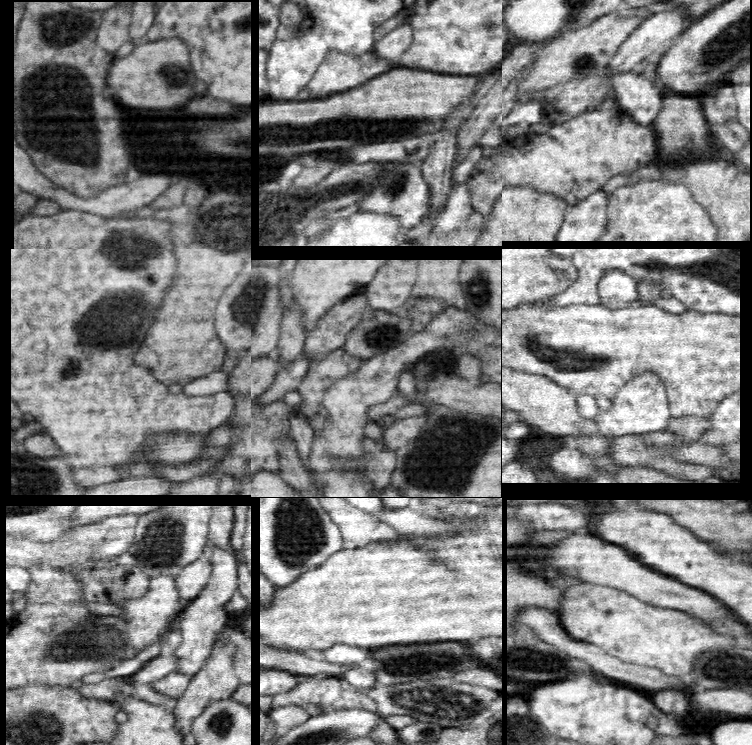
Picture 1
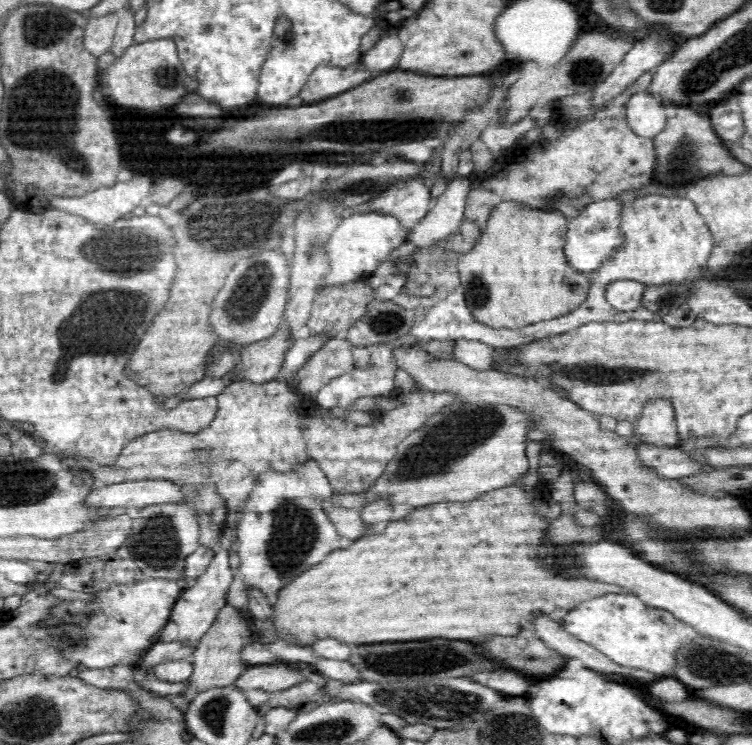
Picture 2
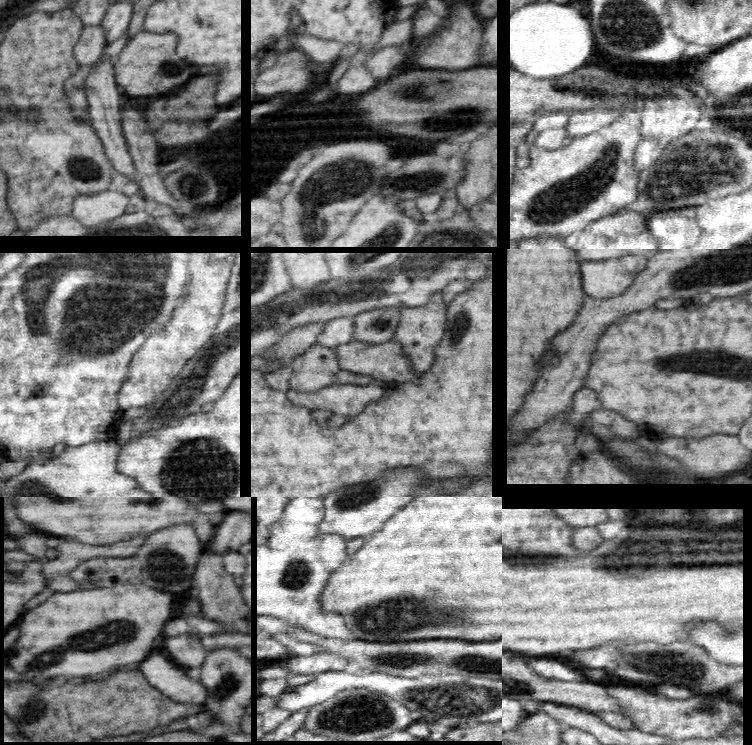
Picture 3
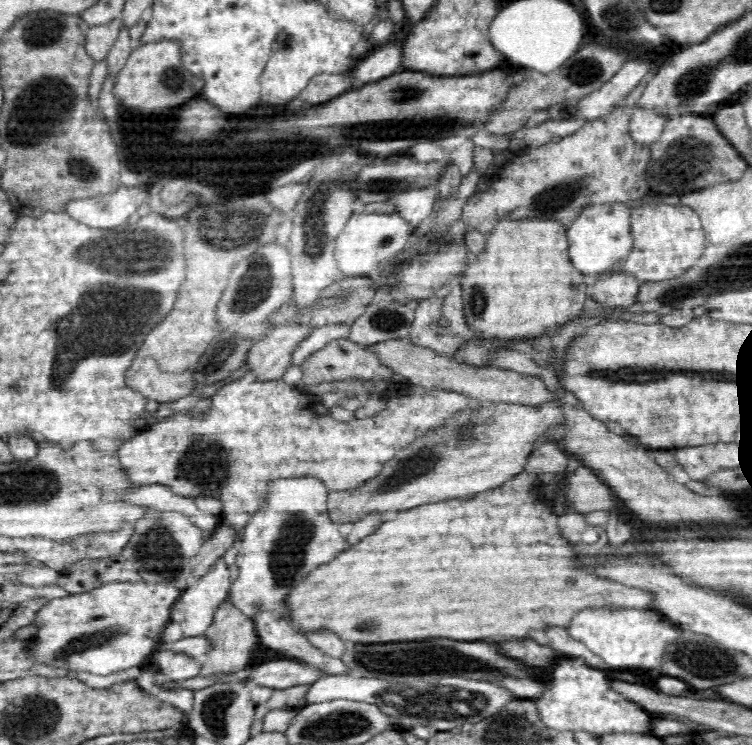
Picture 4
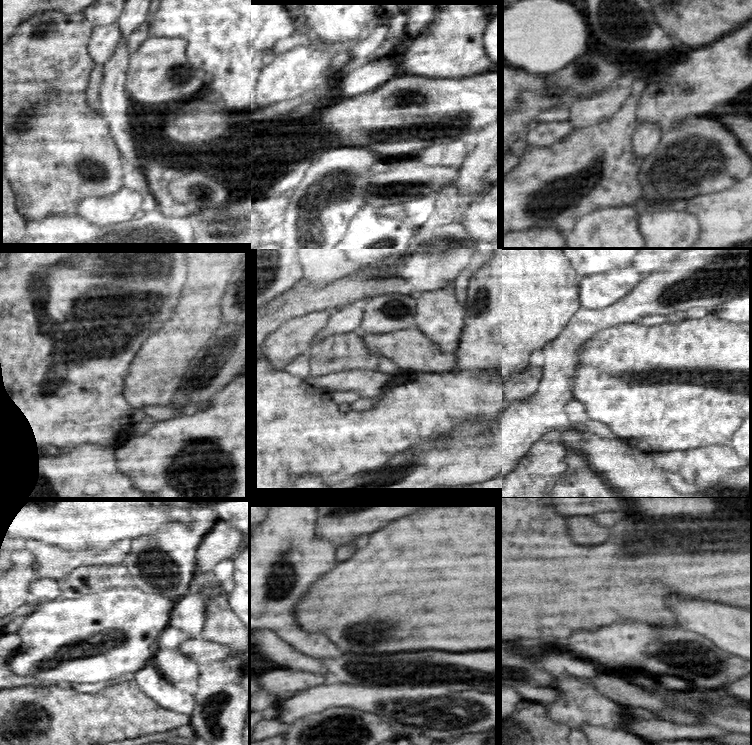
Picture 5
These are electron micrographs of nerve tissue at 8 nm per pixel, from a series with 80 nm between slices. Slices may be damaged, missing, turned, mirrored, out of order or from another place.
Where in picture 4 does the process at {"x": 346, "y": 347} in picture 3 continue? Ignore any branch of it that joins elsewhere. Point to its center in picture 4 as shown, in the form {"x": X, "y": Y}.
{"x": 419, "y": 366}

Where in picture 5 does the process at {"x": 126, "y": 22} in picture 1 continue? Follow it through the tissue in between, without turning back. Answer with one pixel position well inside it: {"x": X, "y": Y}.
{"x": 105, "y": 39}

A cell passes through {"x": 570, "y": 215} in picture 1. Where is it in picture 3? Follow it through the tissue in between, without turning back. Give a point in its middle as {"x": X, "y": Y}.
{"x": 603, "y": 247}

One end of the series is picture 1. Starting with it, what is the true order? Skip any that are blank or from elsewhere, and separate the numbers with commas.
1, 2, 4, 5, 3

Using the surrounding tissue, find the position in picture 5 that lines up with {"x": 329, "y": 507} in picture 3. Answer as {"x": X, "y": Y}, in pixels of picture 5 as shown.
{"x": 316, "y": 521}

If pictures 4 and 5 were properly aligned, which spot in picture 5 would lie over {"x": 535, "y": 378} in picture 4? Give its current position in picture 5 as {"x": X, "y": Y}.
{"x": 532, "y": 379}

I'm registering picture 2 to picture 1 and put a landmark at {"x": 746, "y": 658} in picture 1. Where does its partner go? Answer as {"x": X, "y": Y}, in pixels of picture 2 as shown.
{"x": 741, "y": 656}

